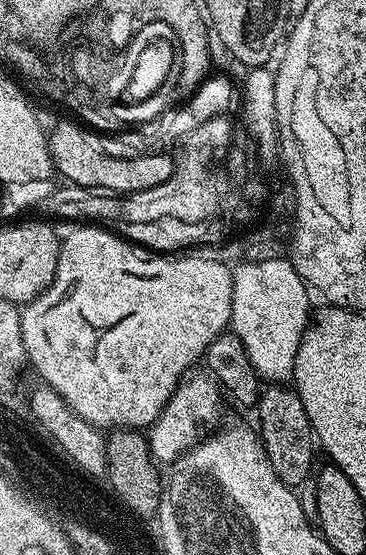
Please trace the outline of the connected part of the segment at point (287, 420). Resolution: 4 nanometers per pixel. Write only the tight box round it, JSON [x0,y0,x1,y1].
[257,384,317,486]

